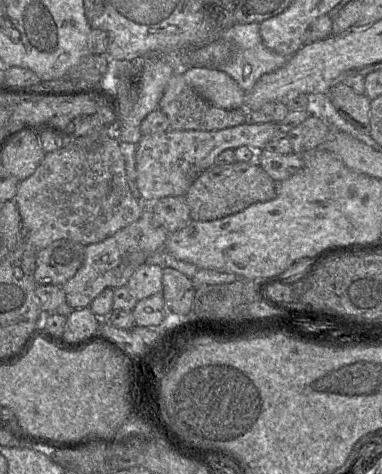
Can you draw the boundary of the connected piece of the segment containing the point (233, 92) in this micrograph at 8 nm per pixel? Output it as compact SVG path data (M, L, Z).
M190 67L183 77L187 84L218 108L243 108L246 92L223 71L214 68Z

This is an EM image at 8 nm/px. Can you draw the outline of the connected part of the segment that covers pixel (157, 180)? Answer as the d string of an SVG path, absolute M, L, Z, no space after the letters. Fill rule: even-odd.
M279 123L240 124L221 130L168 130L142 135L136 149L137 186L144 203L161 198L184 196L195 179L215 164L217 156L226 149L248 146L261 151L271 140L283 135Z

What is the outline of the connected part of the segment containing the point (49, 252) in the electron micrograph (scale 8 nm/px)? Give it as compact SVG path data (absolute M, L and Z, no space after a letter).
M60 239L38 251L34 272L36 284L65 284L81 266L86 246L68 239Z

